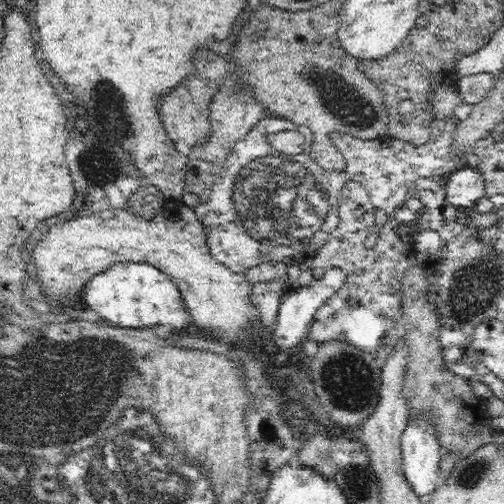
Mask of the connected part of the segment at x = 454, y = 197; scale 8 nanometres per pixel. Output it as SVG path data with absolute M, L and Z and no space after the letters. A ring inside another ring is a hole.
M462 166L449 176L444 193L449 203L458 209L468 211L486 194L484 177L477 167Z

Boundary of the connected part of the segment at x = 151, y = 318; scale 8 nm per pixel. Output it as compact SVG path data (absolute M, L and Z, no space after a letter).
M116 262L92 276L82 293L88 309L96 311L107 324L134 329L169 325L174 333L184 330L190 323L186 303L174 281L148 263Z

